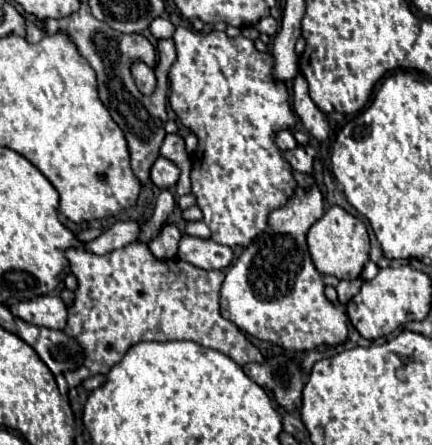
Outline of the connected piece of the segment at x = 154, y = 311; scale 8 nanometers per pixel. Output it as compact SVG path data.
M131 243L121 251L111 251L109 255L93 255L81 249L69 249L65 255L79 287L75 291L75 303L69 307L69 319L63 331L73 335L81 347L85 347L85 367L65 375L69 387L75 381L73 375L77 375L77 381L81 383L97 373L107 375L109 369L141 341L195 341L227 355L237 365L263 359L259 349L219 313L219 291L225 277L223 271L205 271L181 259L159 261L143 243Z

